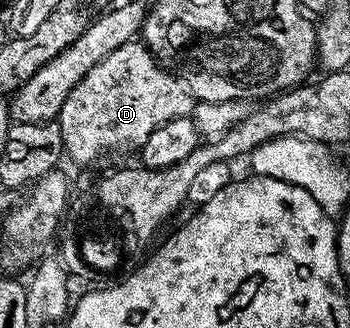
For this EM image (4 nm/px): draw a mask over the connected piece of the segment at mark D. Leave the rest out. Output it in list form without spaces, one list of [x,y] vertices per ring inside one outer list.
[[[142,42],[120,45],[88,73],[64,102],[56,122],[62,127],[62,146],[67,157],[78,164],[98,164],[102,156],[137,153],[164,122],[177,116],[190,116],[196,103],[194,95],[173,71],[165,72],[153,52]]]

